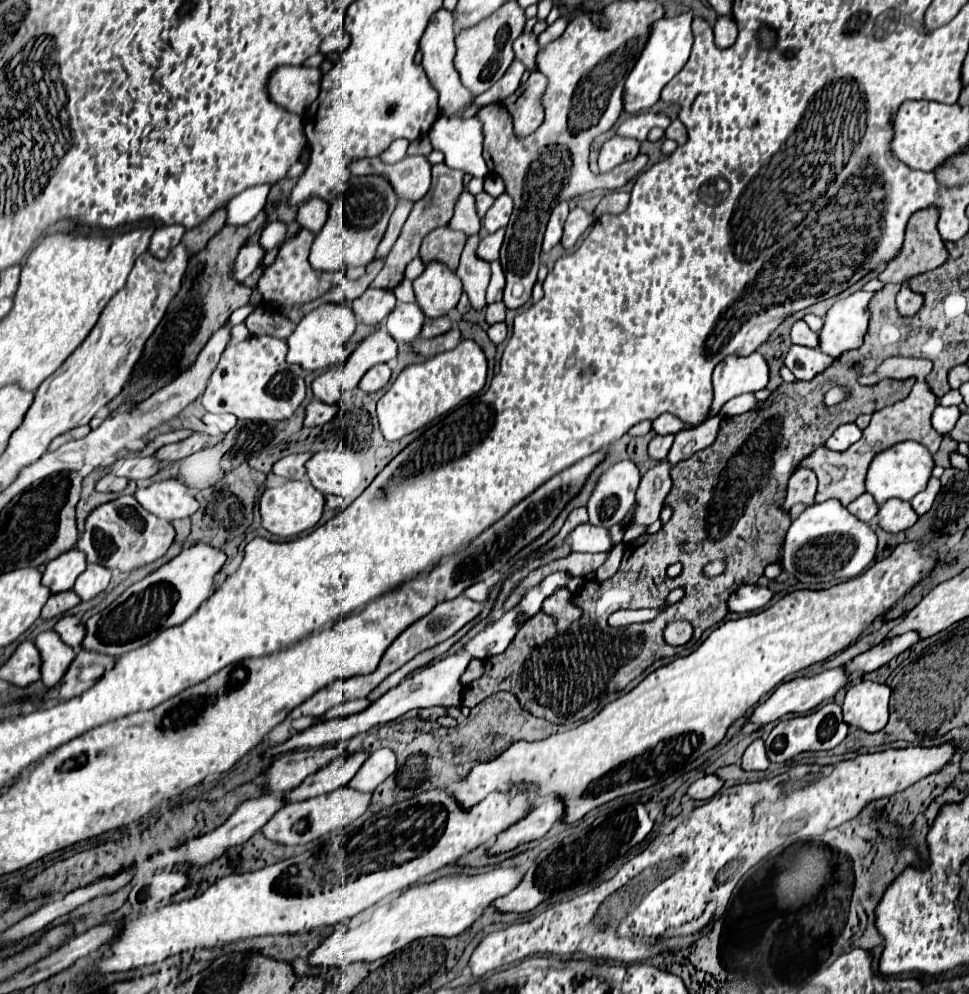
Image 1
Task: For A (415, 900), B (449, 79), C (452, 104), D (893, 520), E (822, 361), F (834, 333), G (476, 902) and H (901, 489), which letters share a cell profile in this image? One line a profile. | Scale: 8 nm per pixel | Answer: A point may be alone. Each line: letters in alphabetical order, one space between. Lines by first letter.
A G
B C
D
E
F
H

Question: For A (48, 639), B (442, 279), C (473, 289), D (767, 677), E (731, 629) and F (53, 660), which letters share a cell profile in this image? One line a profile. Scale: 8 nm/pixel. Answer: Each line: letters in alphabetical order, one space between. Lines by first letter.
A F
B
C
D E

